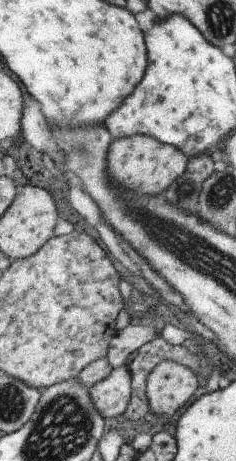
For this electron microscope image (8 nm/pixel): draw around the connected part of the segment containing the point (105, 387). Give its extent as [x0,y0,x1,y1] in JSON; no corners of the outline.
[90,364,132,418]

